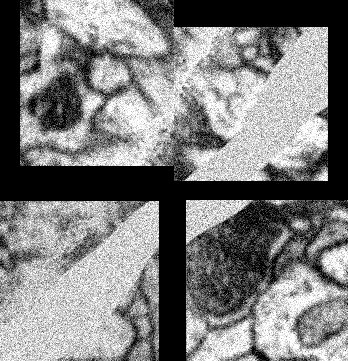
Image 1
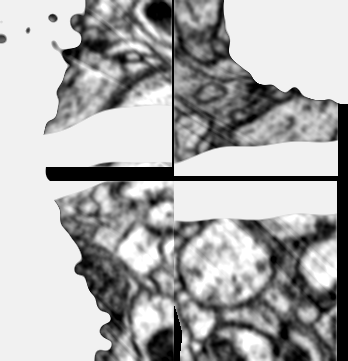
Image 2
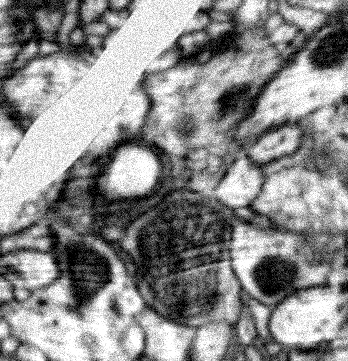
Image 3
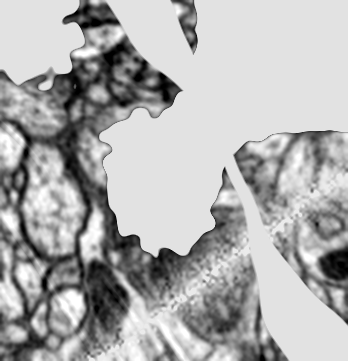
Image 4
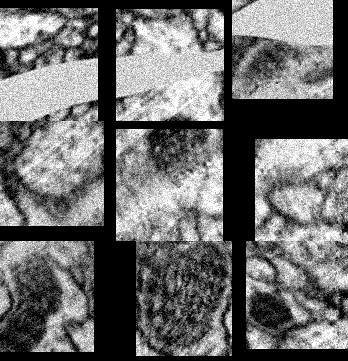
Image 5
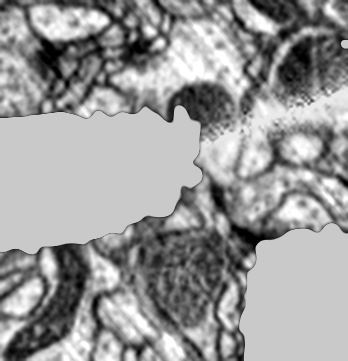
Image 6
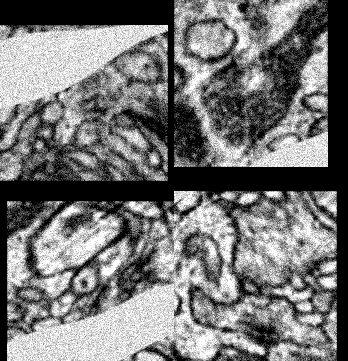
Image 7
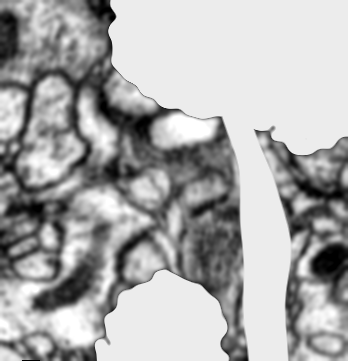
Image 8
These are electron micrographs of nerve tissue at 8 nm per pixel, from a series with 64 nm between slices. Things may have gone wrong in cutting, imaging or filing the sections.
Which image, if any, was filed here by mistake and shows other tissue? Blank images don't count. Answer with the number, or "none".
7

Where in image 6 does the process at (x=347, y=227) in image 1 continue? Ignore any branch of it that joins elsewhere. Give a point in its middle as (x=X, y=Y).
(x=25, y=259)

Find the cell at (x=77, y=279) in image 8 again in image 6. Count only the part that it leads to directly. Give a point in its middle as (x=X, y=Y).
(x=53, y=350)

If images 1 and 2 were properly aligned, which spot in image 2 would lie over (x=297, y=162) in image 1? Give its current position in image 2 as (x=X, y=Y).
(x=274, y=232)

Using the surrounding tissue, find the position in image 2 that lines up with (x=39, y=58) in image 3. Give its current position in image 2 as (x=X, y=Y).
(x=276, y=105)

